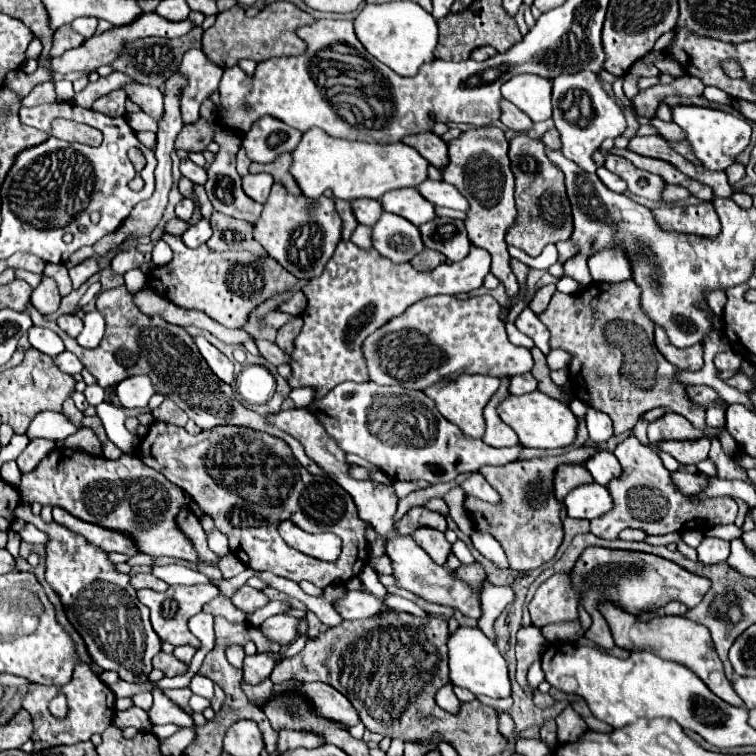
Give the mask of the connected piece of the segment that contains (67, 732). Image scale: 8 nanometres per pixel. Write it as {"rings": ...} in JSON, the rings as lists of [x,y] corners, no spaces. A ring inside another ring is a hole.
{"rings":[[[78,664],[78,668],[74,668],[72,680],[64,688],[38,686],[38,684],[30,686],[26,696],[22,698],[22,708],[28,710],[30,716],[32,716],[34,732],[32,732],[30,740],[36,740],[36,752],[42,752],[42,750],[48,750],[52,746],[76,744],[76,742],[90,740],[92,734],[102,734],[112,724],[112,718],[114,718],[114,694],[90,670],[88,664]],[[58,692],[62,692],[68,698],[68,718],[64,718],[64,720],[56,720],[48,712],[48,702],[54,696],[58,696]]]}

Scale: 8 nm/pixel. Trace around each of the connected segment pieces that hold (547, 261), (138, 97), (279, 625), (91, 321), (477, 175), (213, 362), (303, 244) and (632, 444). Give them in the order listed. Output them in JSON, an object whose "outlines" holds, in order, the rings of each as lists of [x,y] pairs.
{"outlines":[[[[550,244],[550,246],[546,246],[546,248],[544,248],[544,252],[542,252],[540,256],[532,258],[528,257],[524,251],[514,246],[514,258],[531,268],[538,268],[538,270],[548,270],[552,264],[556,264],[556,262],[558,262],[558,250],[556,250],[556,246],[554,246],[554,244]]],[[[126,84],[126,86],[122,86],[122,88],[124,88],[126,96],[128,96],[134,104],[138,104],[138,106],[140,106],[146,114],[150,114],[154,120],[160,120],[160,116],[164,114],[164,110],[162,110],[162,92],[160,92],[158,88],[138,86],[138,84],[134,84],[134,86]]],[[[278,614],[278,616],[272,616],[268,620],[262,622],[260,630],[274,642],[280,642],[282,646],[290,644],[294,638],[296,638],[296,628],[298,628],[298,618],[294,616],[288,616],[288,614]]],[[[94,308],[94,310],[90,310],[90,312],[84,314],[82,322],[84,322],[84,330],[76,338],[76,342],[82,348],[96,348],[100,344],[102,336],[104,336],[104,328],[106,328],[106,322],[104,322],[102,314]]],[[[494,126],[470,128],[462,132],[460,138],[448,142],[448,154],[450,154],[450,160],[446,168],[440,170],[440,174],[442,174],[442,180],[456,186],[458,192],[462,192],[462,196],[470,204],[464,220],[468,238],[476,248],[484,248],[486,252],[490,252],[492,274],[504,284],[506,296],[514,298],[518,294],[518,282],[510,270],[510,254],[504,242],[504,236],[516,218],[514,176],[510,172],[508,140],[504,132]]],[[[198,336],[194,342],[196,342],[202,358],[204,358],[206,364],[210,366],[210,370],[212,370],[220,380],[224,380],[226,384],[230,384],[230,382],[234,380],[234,366],[232,366],[232,362],[230,362],[218,348],[214,348],[206,338]]],[[[278,182],[272,184],[262,216],[254,224],[254,240],[260,242],[268,256],[272,256],[298,280],[310,280],[322,274],[326,262],[334,254],[336,244],[340,242],[340,234],[342,220],[330,198],[320,196],[318,200],[310,200],[306,196],[294,196],[284,188],[284,184]]],[[[636,436],[620,442],[614,450],[614,456],[622,466],[622,474],[606,484],[612,496],[612,510],[590,520],[590,532],[594,536],[614,540],[624,528],[638,528],[644,530],[648,536],[658,536],[684,530],[706,532],[718,524],[734,524],[738,506],[730,496],[702,500],[702,504],[690,504],[690,496],[682,494],[676,488],[662,460],[650,450],[650,446],[642,446]]]]}

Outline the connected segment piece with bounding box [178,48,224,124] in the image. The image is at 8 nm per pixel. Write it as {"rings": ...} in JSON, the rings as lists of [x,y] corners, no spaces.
{"rings":[[[192,48],[184,54],[178,72],[188,78],[188,86],[182,90],[180,96],[182,120],[184,124],[192,124],[200,118],[200,104],[218,88],[224,70],[208,60],[202,50]]]}

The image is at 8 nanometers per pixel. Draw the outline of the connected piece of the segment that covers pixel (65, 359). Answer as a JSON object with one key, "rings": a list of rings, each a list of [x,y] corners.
{"rings":[[[70,352],[58,354],[58,356],[54,358],[54,364],[56,364],[62,372],[66,372],[66,374],[76,374],[76,372],[80,372],[80,370],[84,368],[82,362],[80,362],[74,354],[70,354]]]}

